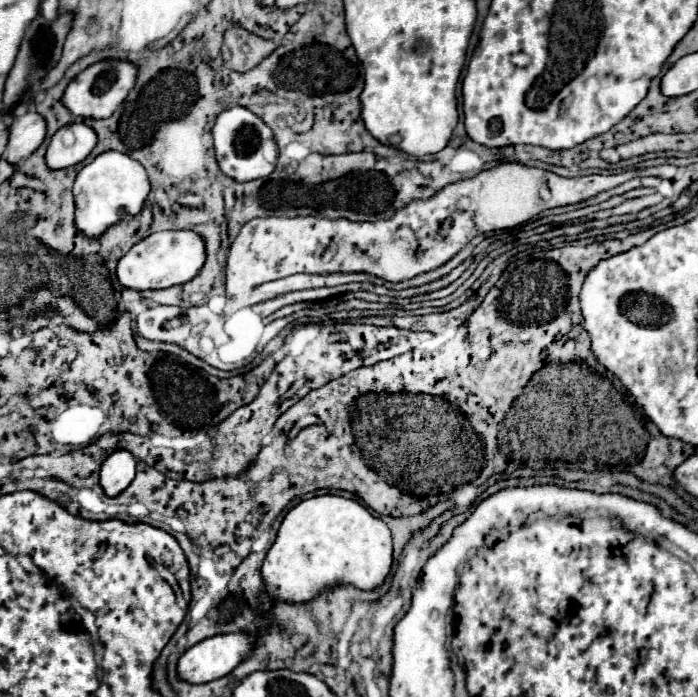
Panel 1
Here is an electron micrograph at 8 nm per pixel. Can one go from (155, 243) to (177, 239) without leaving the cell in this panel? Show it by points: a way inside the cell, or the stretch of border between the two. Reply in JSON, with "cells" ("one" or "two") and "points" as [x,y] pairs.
{"cells":"one","points":[[172,252]]}

